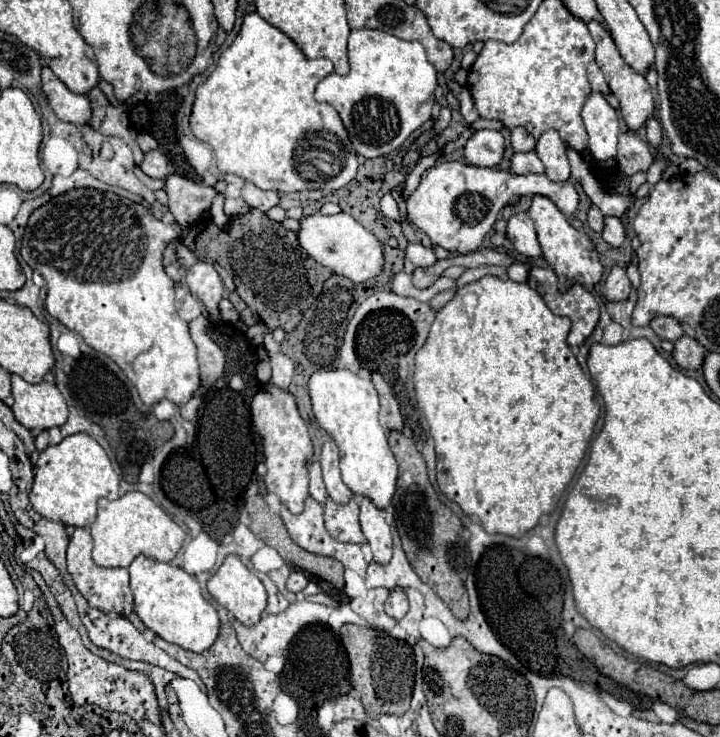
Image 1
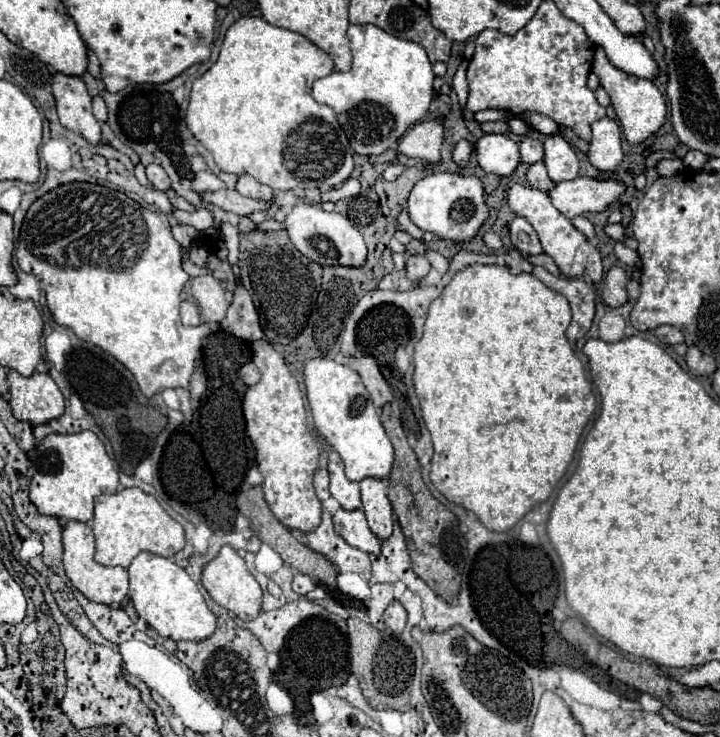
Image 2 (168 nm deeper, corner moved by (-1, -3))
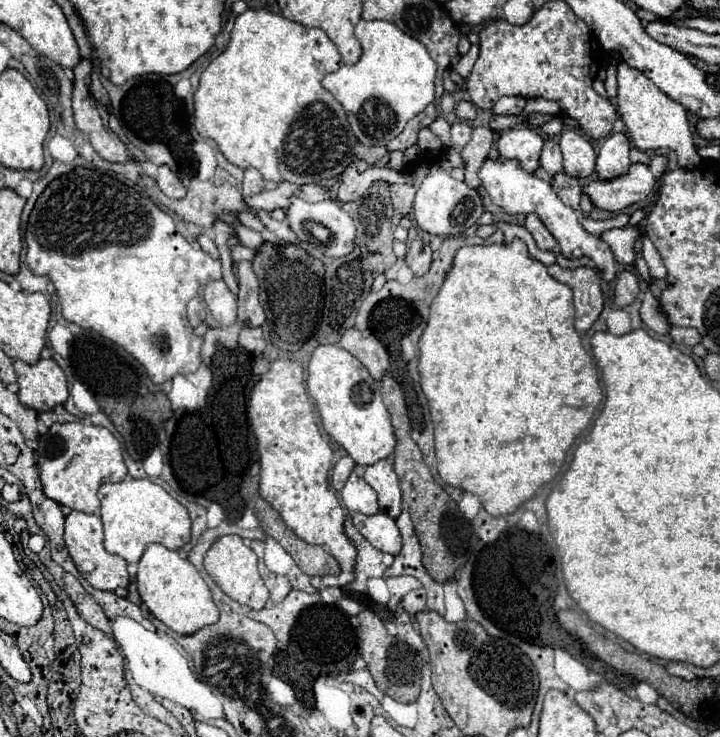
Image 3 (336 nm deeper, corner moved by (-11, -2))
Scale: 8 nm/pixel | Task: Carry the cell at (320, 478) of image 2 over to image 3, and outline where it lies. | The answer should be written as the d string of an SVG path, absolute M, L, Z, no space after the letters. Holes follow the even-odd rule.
M350 455L342 457L342 459L334 465L334 471L332 471L332 485L334 485L334 489L340 491L340 489L344 487L344 483L346 483L346 479L350 477L354 465L356 465L356 461L354 461Z

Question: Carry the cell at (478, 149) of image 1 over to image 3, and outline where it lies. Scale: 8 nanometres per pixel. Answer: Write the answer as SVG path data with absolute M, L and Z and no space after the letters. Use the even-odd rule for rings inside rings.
M530 127L508 129L498 139L498 151L502 157L516 157L522 169L534 173L540 167L540 151L544 147L544 139L538 131Z

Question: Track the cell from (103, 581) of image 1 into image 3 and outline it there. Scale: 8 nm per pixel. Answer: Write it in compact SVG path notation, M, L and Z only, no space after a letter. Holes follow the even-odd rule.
M72 511L66 517L64 523L64 543L68 547L68 553L72 557L72 561L76 563L76 569L86 577L86 581L102 591L116 591L116 587L128 587L130 583L130 575L126 569L126 561L118 555L112 555L104 549L102 545L102 521L100 515L88 515L82 511Z

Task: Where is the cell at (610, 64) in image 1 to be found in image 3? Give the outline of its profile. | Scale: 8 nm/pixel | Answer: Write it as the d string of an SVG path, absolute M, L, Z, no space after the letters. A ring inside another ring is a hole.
M628 63L618 65L618 95L616 95L616 101L618 101L618 113L620 113L626 129L630 131L632 143L640 151L654 151L654 149L660 149L660 147L668 147L678 155L680 167L684 167L684 169L694 169L696 165L702 163L702 157L698 155L698 151L694 147L694 141L692 141L686 109L680 103L666 97L646 77L644 71L638 71L638 69L630 67Z

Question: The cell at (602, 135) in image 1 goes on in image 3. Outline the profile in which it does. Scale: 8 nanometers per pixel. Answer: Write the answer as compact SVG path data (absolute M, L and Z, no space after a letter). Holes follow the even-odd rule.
M612 133L602 141L596 161L596 173L600 179L614 179L630 169L630 141L624 133Z

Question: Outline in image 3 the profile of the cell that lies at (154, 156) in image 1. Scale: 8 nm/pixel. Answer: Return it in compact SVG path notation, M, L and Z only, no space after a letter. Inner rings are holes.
M166 165L160 167L158 177L156 177L156 183L158 183L158 187L162 189L162 193L164 193L166 197L182 199L182 197L186 195L186 187L182 185L182 181L180 181Z

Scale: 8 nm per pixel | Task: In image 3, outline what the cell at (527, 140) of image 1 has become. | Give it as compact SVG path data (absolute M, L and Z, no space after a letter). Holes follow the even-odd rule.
M552 139L546 141L544 149L542 149L542 157L540 157L540 165L550 173L550 175L556 175L562 171L562 151L560 151L560 145Z

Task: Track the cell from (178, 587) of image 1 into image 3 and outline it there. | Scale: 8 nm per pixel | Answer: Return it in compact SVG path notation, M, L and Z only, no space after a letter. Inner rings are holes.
M150 543L138 561L136 583L140 599L148 611L180 635L190 635L218 621L218 607L212 601L208 585L204 583L198 569L180 551L166 549L160 543Z

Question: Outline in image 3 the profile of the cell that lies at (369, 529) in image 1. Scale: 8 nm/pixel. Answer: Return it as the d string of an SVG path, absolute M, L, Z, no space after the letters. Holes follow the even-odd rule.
M380 459L378 463L368 465L364 479L378 493L380 509L396 519L402 511L402 495L400 495L400 479L394 473L392 463L388 459Z

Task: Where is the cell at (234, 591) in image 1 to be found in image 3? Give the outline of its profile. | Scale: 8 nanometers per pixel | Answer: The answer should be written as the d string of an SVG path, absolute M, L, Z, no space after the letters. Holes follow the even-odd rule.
M224 535L212 543L204 557L204 567L212 578L209 577L209 582L204 583L208 585L216 607L217 598L232 598L240 605L248 605L250 609L262 609L268 603L268 589L258 573L256 563L256 553L238 535Z

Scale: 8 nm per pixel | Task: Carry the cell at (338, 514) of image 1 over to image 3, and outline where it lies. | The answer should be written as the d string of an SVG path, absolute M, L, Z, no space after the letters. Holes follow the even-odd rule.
M356 513L352 517L356 529L380 551L398 555L402 549L402 535L398 531L396 521L388 513L378 513L378 515L362 515Z

